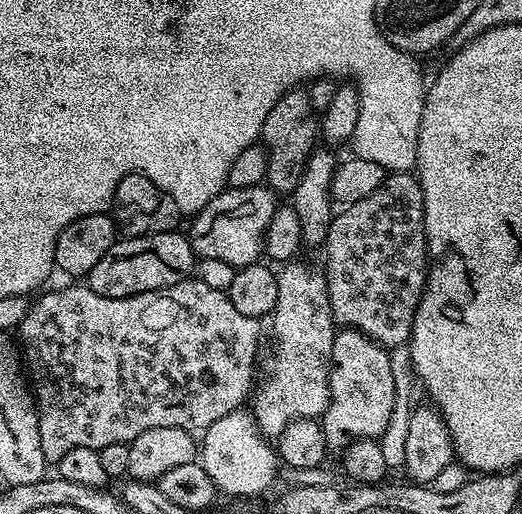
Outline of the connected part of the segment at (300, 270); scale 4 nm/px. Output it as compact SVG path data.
M297 258L285 263L284 273L281 271L277 275L278 302L270 317L272 336L276 339L272 373L265 378L260 389L255 389L250 400L250 413L268 438L279 438L282 430L295 420L323 417L330 398L328 368L332 364L332 347L338 325L332 316L327 275L323 271L311 272L302 260Z

